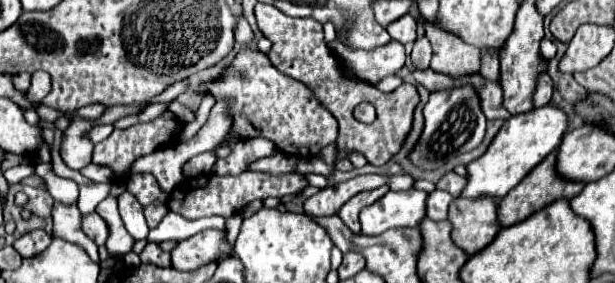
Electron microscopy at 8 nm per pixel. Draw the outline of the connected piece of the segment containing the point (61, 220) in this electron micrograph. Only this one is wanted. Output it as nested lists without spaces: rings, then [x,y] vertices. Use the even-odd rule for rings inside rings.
[[[54,203],[52,217],[54,217],[54,233],[52,233],[54,237],[78,243],[80,247],[84,247],[84,251],[90,255],[92,261],[98,261],[96,243],[92,243],[92,239],[88,239],[88,235],[80,231],[80,211],[76,205],[66,207],[62,203]]]

